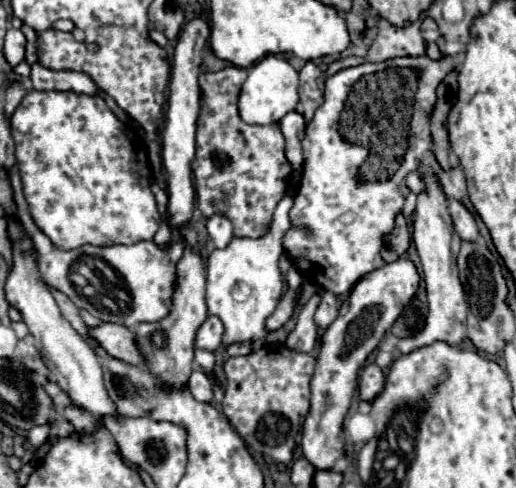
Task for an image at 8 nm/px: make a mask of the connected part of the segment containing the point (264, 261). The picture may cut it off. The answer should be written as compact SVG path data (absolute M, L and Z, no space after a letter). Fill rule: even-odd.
M284 195L274 211L274 219L266 235L258 239L240 239L234 237L228 247L214 249L208 257L206 273L206 303L208 313L216 315L224 323L224 347L230 343L256 341L266 337L266 319L276 309L282 293L284 279L278 269L278 257L284 253L282 237L290 229L288 211L294 203L292 195ZM242 289L246 289L242 293Z

